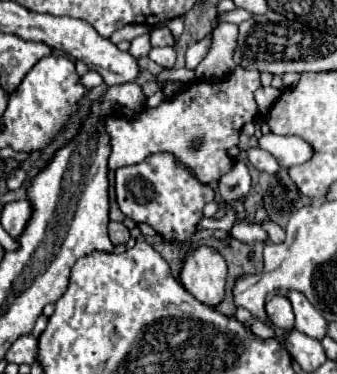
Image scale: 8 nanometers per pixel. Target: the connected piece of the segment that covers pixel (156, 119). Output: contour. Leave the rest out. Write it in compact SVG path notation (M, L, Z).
M237 65L235 71L221 81L195 79L187 89L165 99L159 107L147 107L129 119L123 115L105 117L105 133L111 145L109 171L137 165L153 153L171 153L197 181L205 185L219 181L235 167L235 159L229 157L227 151L239 143L241 127L259 113L255 103L257 89L261 89L261 73Z

